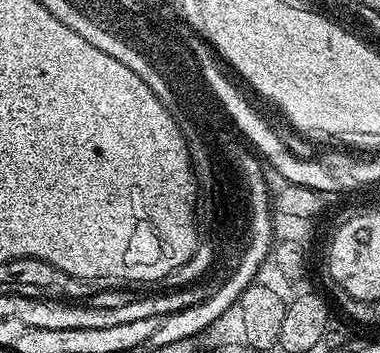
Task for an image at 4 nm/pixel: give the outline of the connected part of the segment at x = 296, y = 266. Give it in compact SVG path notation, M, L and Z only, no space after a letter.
M304 188L303 191L290 191L292 211L281 211L273 208L274 244L263 265L258 269L257 284L277 294L285 304L293 303L299 297L306 296L312 287L307 280L308 263L312 251L316 227L314 219L327 207L329 194Z

